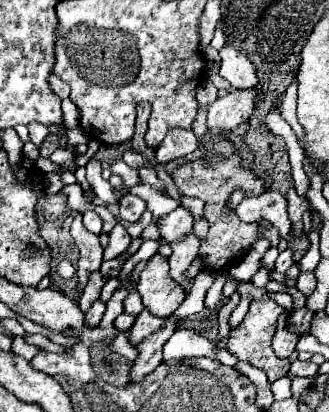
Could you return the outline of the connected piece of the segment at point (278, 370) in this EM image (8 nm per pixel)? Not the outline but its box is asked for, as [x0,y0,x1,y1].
[226,280,290,382]

